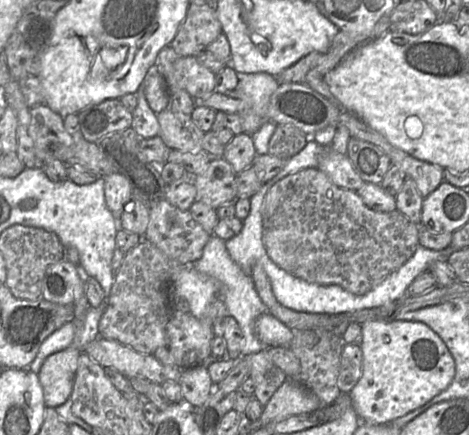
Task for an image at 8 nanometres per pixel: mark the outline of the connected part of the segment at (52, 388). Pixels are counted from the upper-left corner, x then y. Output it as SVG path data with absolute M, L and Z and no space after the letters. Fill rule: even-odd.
M74 345L46 358L39 372L47 407L56 408L71 396L80 352Z

